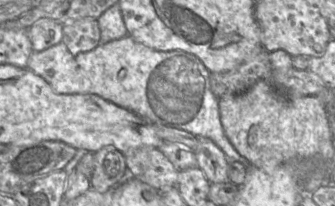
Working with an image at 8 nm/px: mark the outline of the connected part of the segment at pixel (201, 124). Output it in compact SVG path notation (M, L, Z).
M127 35L121 39L100 44L91 51L72 55L67 46L60 42L43 51L33 51L27 68L44 78L57 94L94 94L115 105L130 110L155 125L163 125L187 131L197 137L212 140L229 160L239 161L245 166L254 166L241 155L226 136L219 111L219 99L210 87L210 72L196 56L181 51L153 50Z

